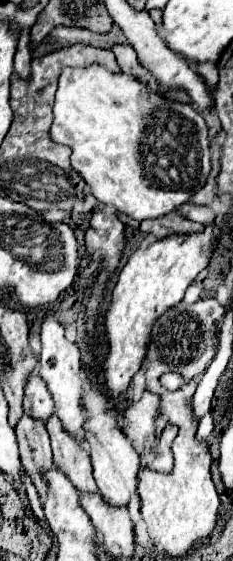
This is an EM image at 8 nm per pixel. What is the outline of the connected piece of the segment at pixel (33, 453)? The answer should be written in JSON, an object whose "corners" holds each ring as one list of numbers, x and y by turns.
{"corners":[[22,415,22,421,16,425,16,437,18,437,18,447,22,453,22,465,36,485,36,491,40,495,40,501,46,501,46,473,52,467,52,448,50,436,47,429,34,419]]}

